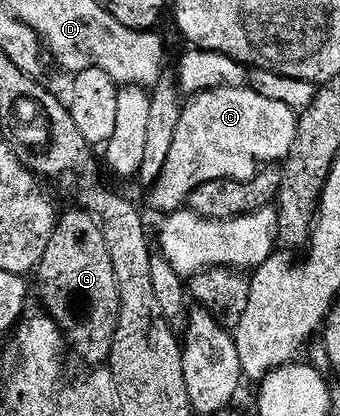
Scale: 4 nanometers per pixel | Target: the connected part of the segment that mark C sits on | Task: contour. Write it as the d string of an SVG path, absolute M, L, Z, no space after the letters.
M241 85L210 86L196 92L192 96L194 99L182 106L181 120L175 129L175 141L171 143L171 153L167 153L167 165L163 165L163 173L150 190L153 192L149 195L149 203L155 210L165 211L164 213L180 211L188 204L189 194L199 189L199 185L220 179L234 179L245 183L248 179L254 179L262 167L280 164L289 155L291 145L295 143L298 112L279 101L263 97L248 86L237 86Z

